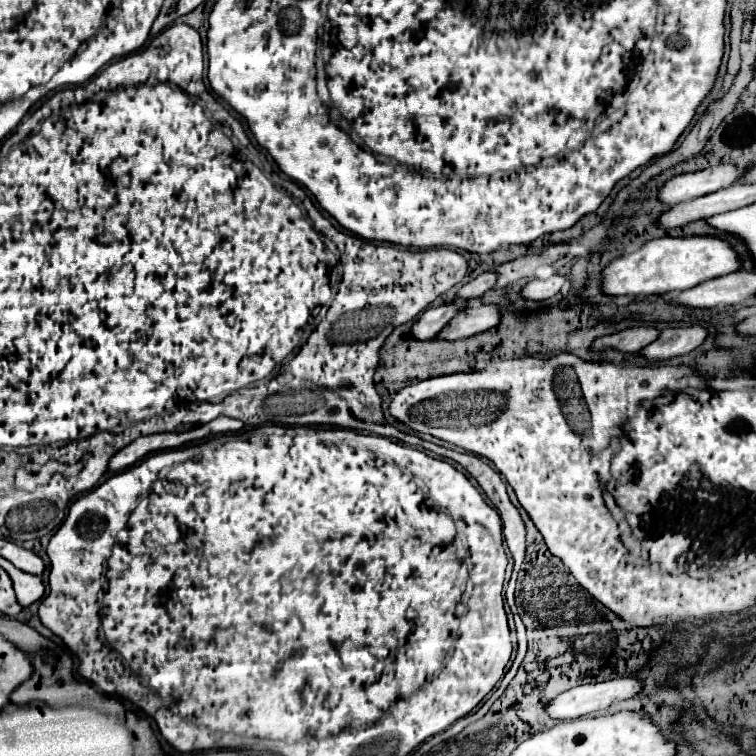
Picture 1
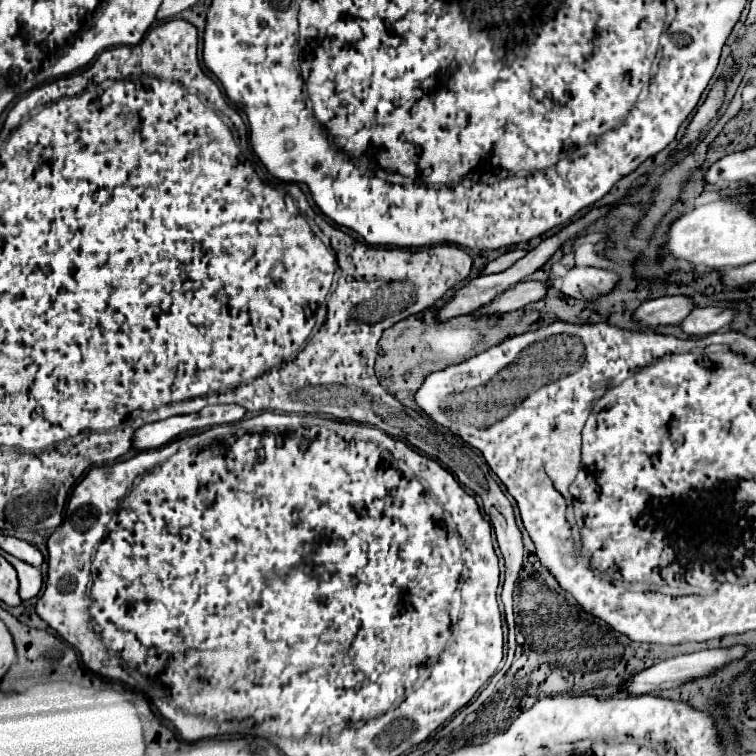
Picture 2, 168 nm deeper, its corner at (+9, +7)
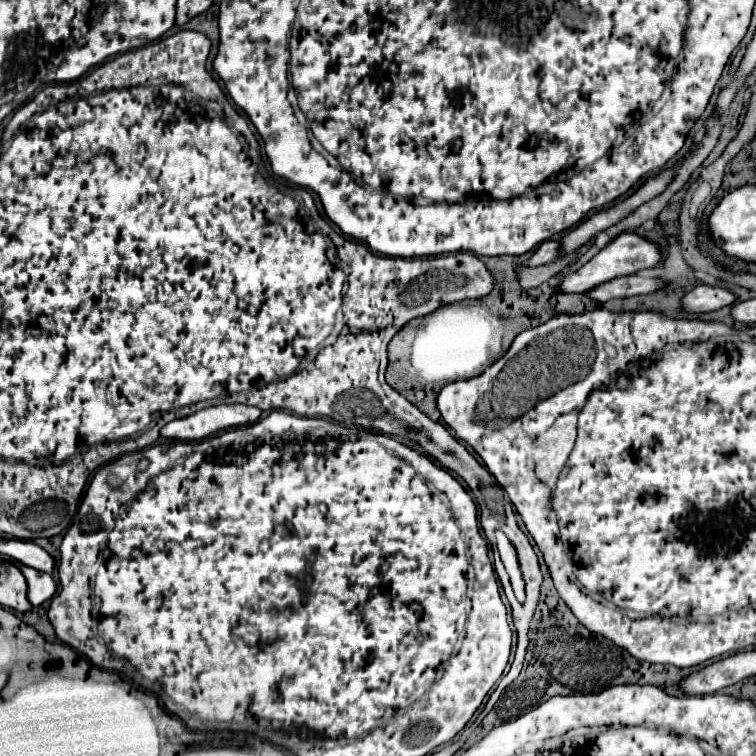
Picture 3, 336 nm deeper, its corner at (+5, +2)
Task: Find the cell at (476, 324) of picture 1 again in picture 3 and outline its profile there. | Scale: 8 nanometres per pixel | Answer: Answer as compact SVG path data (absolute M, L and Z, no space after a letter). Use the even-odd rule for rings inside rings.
M622 232L620 236L616 236L604 250L600 250L588 264L584 264L580 270L576 270L574 274L568 274L560 286L562 292L588 292L604 282L610 282L614 278L620 276L632 276L638 274L640 270L646 268L654 268L656 264L660 264L662 254L660 254L660 246L634 234L634 232Z

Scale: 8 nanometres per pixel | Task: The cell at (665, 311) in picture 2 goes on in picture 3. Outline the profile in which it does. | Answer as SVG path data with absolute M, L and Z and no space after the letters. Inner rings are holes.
M698 284L692 292L688 292L684 296L682 306L688 312L712 312L712 310L720 310L724 306L730 306L736 300L738 300L736 294L726 288Z

